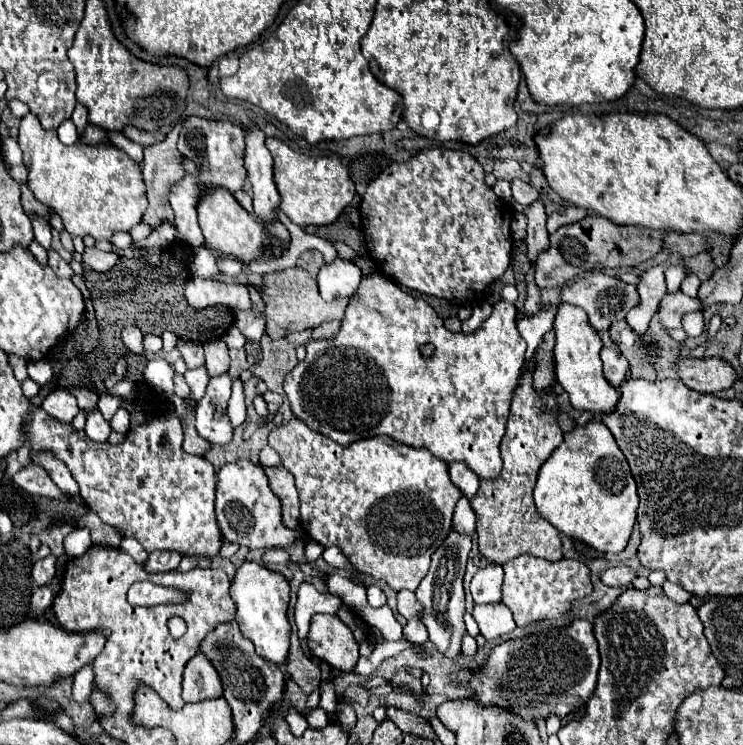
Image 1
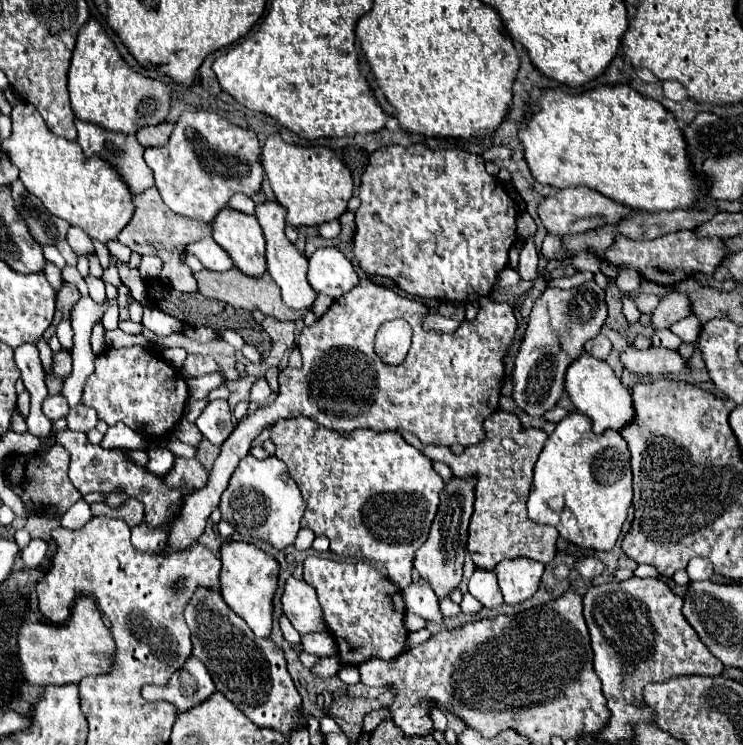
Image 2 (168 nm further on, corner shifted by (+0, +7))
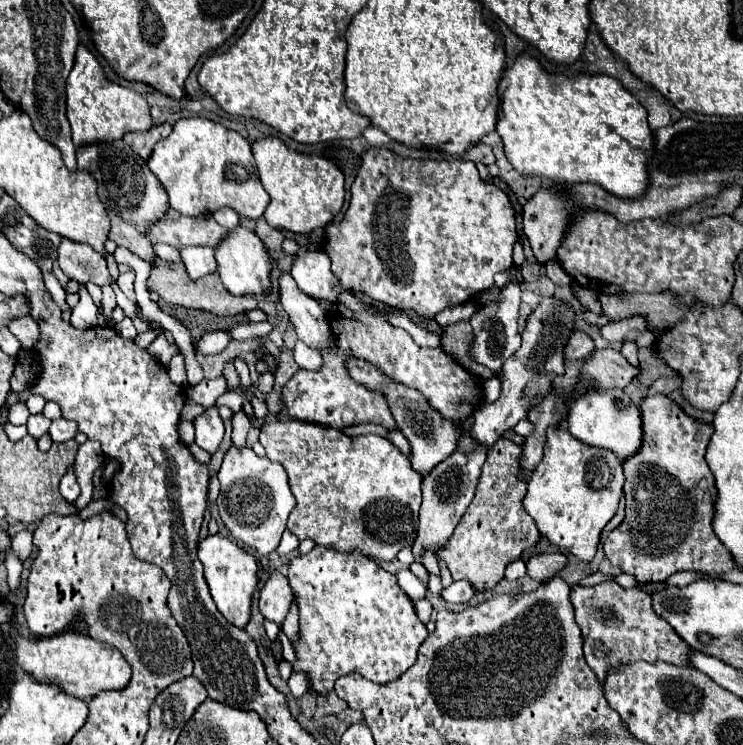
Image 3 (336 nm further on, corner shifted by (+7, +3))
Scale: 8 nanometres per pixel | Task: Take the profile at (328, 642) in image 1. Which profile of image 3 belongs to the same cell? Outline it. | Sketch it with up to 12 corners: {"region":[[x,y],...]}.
{"region":[[274,572],[260,590],[260,612],[282,626],[294,594]]}

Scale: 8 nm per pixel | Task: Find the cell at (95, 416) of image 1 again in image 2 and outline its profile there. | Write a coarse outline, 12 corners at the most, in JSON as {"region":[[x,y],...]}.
{"region":[[79,404],[67,412],[69,430],[89,432],[95,410]]}

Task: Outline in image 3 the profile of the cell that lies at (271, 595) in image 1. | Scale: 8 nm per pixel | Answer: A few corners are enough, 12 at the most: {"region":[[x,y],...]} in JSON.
{"region":[[220,534],[198,544],[216,608],[252,616],[258,560]]}

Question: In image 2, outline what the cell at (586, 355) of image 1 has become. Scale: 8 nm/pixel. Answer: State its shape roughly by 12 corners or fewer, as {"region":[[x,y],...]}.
{"region":[[583,352],[565,390],[591,430],[619,432],[635,414],[629,388]]}

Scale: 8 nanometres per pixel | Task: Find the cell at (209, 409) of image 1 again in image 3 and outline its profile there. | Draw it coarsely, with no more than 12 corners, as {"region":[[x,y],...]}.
{"region":[[218,408],[194,420],[196,444],[214,454],[224,438]]}

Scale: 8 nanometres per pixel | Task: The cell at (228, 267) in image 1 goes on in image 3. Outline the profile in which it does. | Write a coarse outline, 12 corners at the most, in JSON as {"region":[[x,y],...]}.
{"region":[[206,246],[180,250],[190,278],[216,270],[214,250]]}

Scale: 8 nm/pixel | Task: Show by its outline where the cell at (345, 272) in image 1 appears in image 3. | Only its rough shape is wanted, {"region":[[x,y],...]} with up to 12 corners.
{"region":[[300,252],[290,274],[312,298],[338,302],[330,258]]}

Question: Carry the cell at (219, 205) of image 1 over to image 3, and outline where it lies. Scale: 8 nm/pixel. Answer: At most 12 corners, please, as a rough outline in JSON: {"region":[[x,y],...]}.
{"region":[[246,226],[216,246],[222,284],[236,296],[270,290],[270,256]]}

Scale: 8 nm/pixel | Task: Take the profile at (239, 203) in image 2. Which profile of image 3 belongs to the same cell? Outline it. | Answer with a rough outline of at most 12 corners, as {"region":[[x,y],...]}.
{"region":[[232,208],[216,210],[214,220],[224,228],[236,228],[240,214]]}

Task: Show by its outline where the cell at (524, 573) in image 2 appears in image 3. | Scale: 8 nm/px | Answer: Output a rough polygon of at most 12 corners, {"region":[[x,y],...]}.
{"region":[[516,560],[506,566],[506,580],[526,576],[526,564]]}

